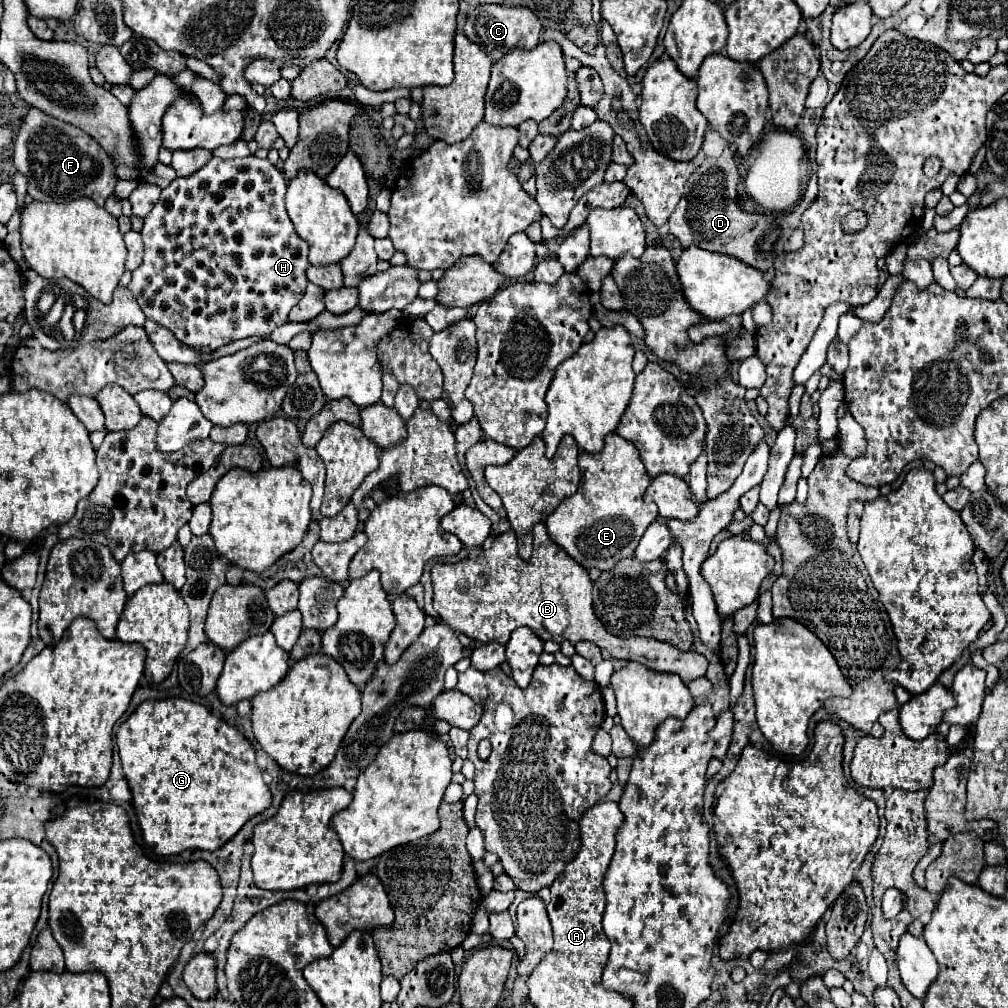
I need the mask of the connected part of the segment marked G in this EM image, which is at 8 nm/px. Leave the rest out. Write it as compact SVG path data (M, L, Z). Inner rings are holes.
M167 698L167 700L147 700L143 702L119 728L115 734L115 742L119 746L119 756L121 756L121 764L123 764L123 772L125 778L129 782L131 794L133 794L133 808L139 820L139 828L143 834L143 842L147 846L151 846L155 850L155 854L161 856L169 856L169 854L179 854L183 850L215 850L219 848L223 842L227 842L231 836L235 836L239 832L239 828L255 814L263 812L265 808L271 806L271 790L263 780L263 770L257 766L255 762L255 748L249 744L249 740L239 734L239 730L235 730L233 726L229 726L225 720L213 716L205 706L191 702L191 700L183 700L183 698Z

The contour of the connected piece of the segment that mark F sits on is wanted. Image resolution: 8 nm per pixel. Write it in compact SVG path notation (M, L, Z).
M37 108L29 110L15 136L13 164L29 182L27 194L41 202L71 202L89 196L103 206L119 180L109 154L95 142L95 138Z

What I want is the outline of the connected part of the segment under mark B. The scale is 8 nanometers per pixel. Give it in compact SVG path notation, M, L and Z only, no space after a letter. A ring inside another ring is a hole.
M543 522L535 526L533 556L529 562L517 558L515 532L509 530L497 538L497 546L483 550L473 560L435 564L431 568L431 580L435 590L433 608L439 618L453 630L463 632L481 644L505 644L515 628L527 626L541 640L555 640L559 644L563 640L571 640L573 644L589 640L609 652L615 660L639 662L655 672L679 674L685 684L707 672L707 658L693 650L679 652L671 644L645 636L620 638L609 634L593 610L593 582L589 572L551 542Z

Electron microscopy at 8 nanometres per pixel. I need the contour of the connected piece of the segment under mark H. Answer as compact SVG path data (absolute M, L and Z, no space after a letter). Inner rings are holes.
M257 156L235 158L235 160L211 158L195 174L191 174L187 178L175 178L167 188L163 188L159 202L145 216L145 224L143 224L143 230L141 230L141 236L143 236L143 242L145 242L143 264L133 272L133 278L127 286L131 290L131 294L135 296L135 300L139 302L145 316L163 324L163 326L167 326L171 332L175 332L175 336L183 344L199 346L199 350L217 350L219 346L225 346L225 344L229 344L233 340L239 340L239 338L251 338L251 336L265 338L277 326L285 324L289 310L303 296L303 290L307 286L307 274L305 272L307 272L307 266L309 266L309 260L307 260L309 246L307 246L307 242L303 242L303 238L299 238L299 234L295 234L295 228L291 226L291 218L285 210L285 190L287 190L287 184L285 184L283 172L277 166L273 166L267 158L257 158Z

